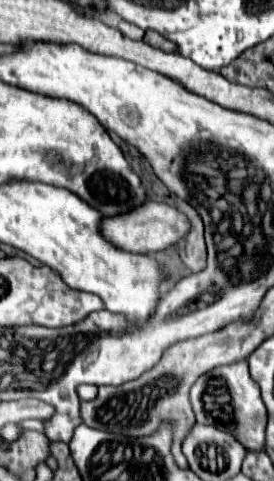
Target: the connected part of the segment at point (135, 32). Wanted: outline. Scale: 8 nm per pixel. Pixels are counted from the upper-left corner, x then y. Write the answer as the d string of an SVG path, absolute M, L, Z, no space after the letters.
M120 21L116 27L118 27L126 37L130 37L130 39L142 39L142 35L144 35L144 31L142 31L140 27L134 27L134 25L126 23L126 21Z

